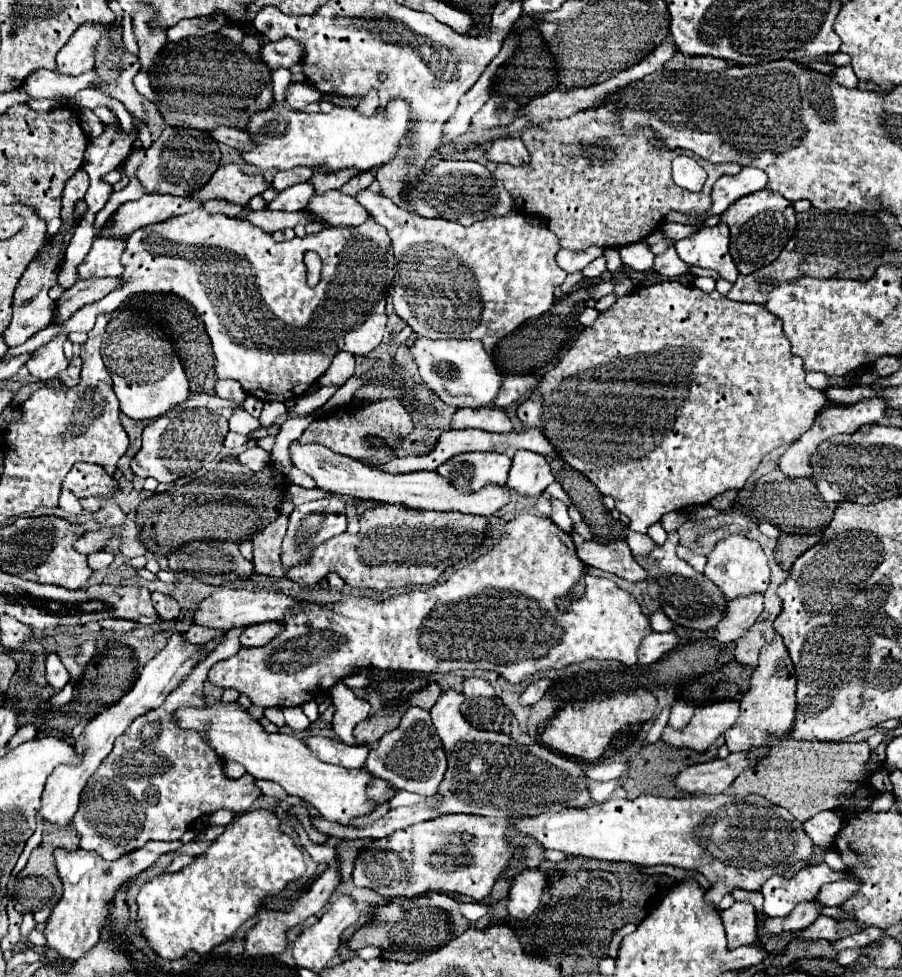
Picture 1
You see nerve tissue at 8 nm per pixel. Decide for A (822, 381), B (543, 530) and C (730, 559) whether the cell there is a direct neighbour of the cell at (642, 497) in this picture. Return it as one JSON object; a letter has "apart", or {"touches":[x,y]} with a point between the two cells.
{"A":{"touches":[810,385]},"B":"apart","C":"apart"}

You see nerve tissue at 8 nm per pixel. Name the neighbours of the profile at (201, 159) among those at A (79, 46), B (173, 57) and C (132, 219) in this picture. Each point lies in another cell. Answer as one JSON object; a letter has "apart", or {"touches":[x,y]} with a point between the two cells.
{"A":"apart","B":{"touches":[189,127]},"C":{"touches":[167,193]}}

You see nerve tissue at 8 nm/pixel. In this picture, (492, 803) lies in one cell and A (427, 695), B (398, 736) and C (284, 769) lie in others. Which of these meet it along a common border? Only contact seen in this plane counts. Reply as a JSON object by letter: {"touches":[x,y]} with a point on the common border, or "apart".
{"A":{"touches":[437,700]},"B":{"touches":[443,749]},"C":{"touches":[325,818]}}

